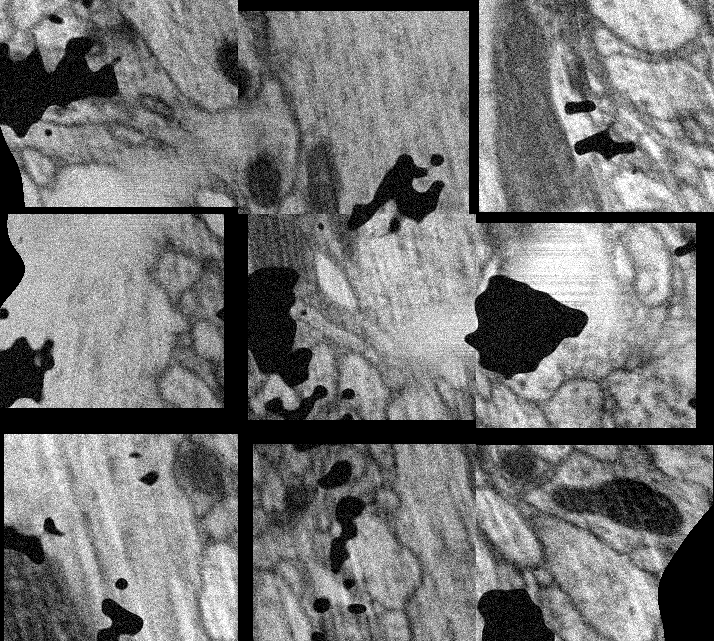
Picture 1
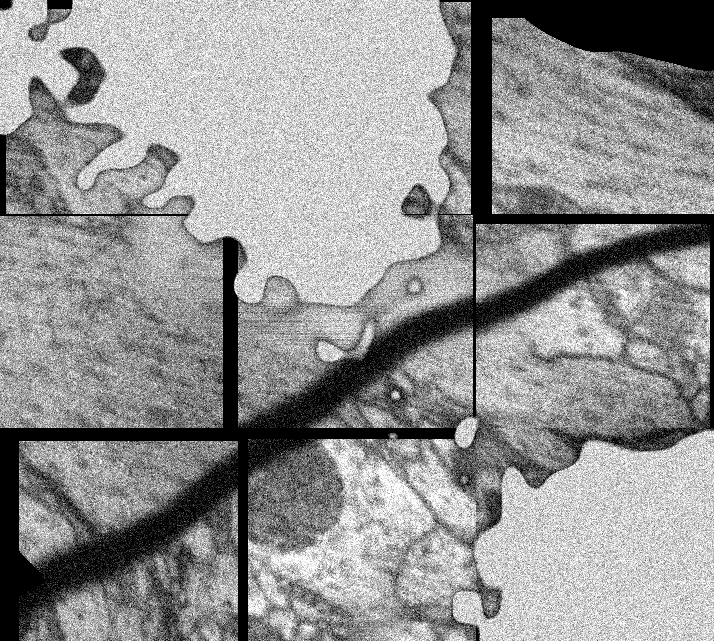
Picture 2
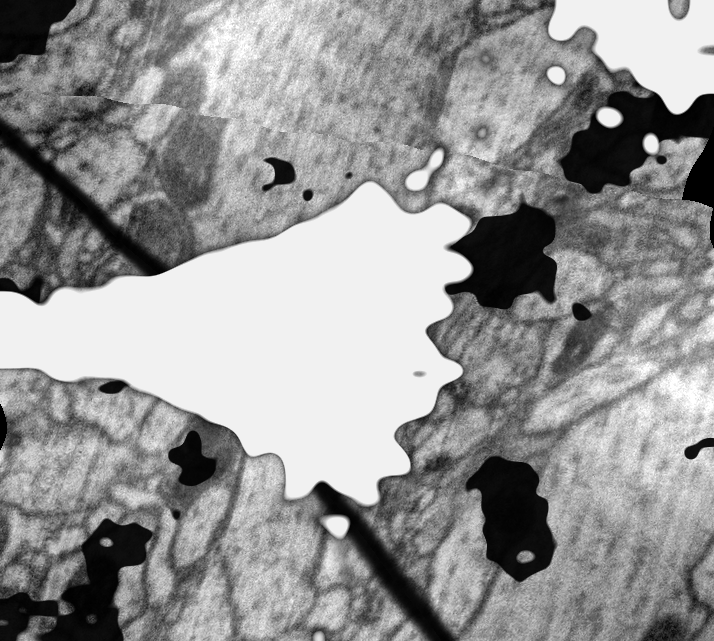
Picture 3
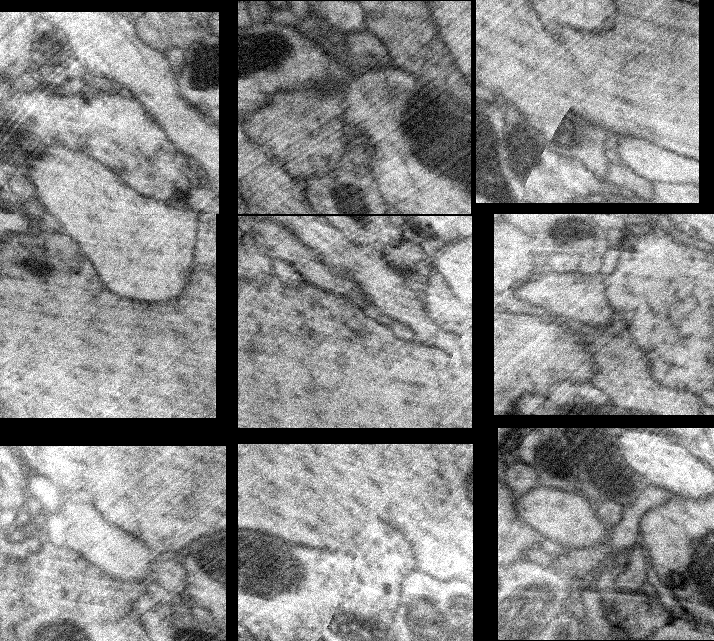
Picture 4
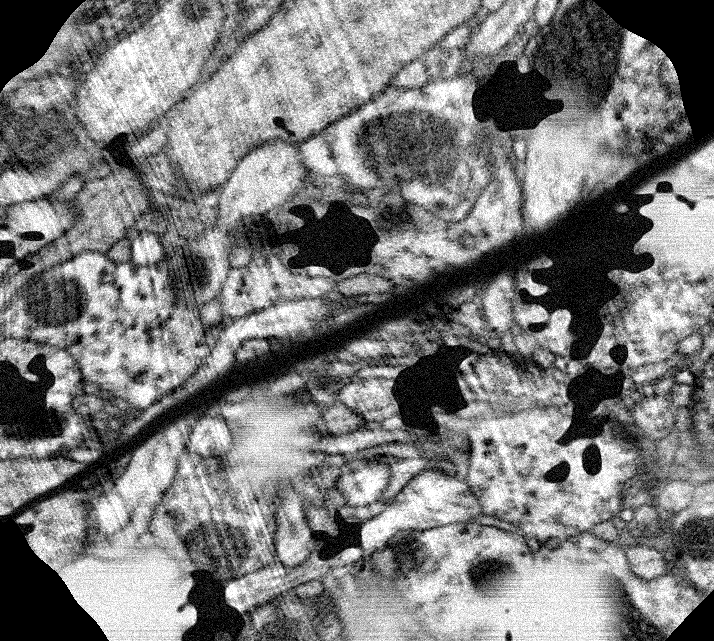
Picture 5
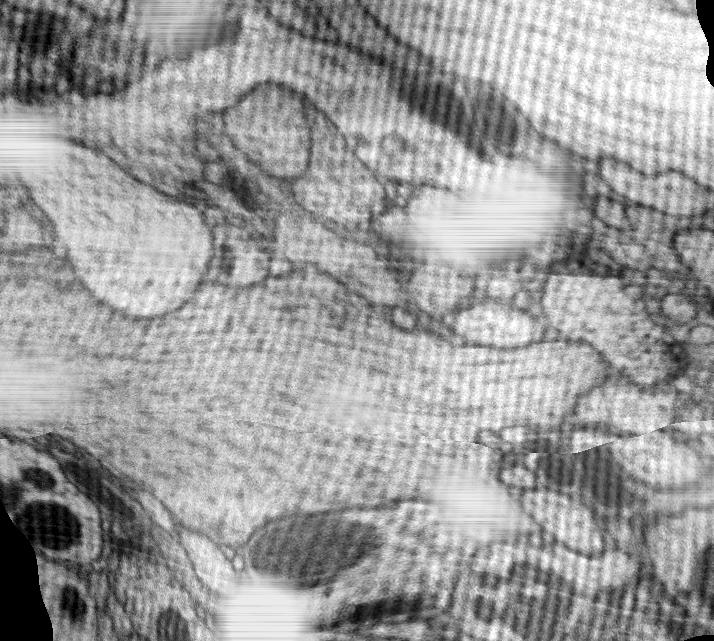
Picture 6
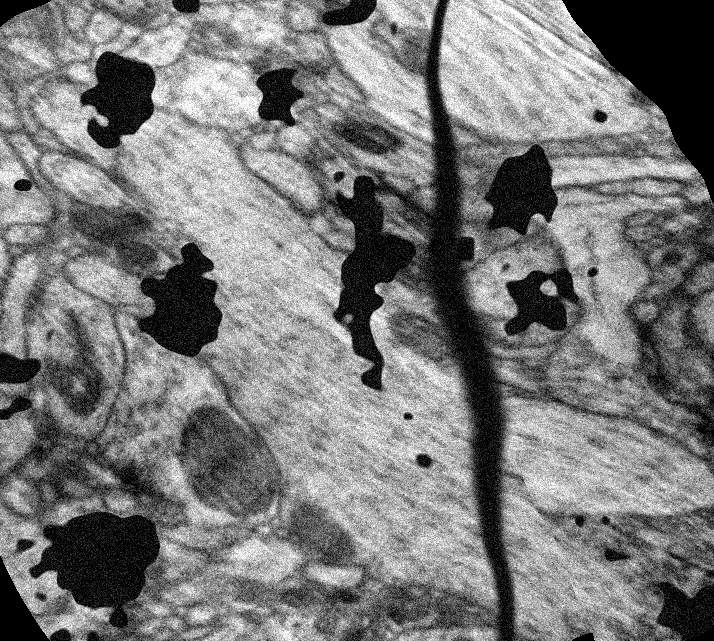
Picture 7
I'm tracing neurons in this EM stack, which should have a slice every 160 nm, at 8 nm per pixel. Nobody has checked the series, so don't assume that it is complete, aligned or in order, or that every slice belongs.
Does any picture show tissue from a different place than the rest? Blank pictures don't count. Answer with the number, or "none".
5

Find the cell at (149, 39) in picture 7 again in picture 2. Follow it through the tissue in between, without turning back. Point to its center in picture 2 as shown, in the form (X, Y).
(645, 354)

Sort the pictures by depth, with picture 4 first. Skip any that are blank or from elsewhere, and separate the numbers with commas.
4, 6, 7, 3, 2, 1

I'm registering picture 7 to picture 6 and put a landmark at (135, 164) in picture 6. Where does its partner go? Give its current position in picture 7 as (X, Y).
(595, 403)

